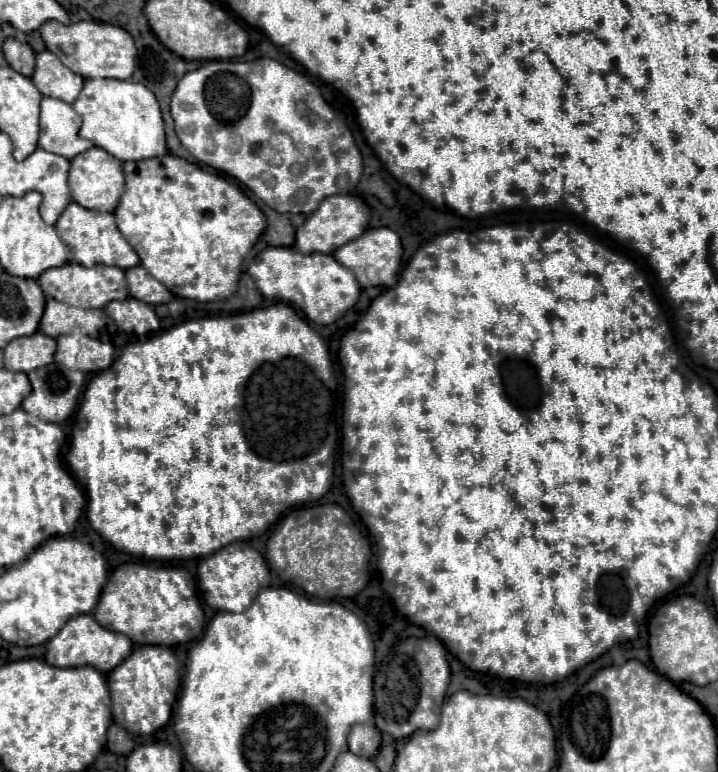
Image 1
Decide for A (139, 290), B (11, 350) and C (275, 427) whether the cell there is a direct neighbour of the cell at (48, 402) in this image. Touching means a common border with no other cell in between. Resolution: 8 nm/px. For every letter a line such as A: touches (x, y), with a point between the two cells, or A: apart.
A: apart
B: touches (40, 366)
C: touches (80, 397)

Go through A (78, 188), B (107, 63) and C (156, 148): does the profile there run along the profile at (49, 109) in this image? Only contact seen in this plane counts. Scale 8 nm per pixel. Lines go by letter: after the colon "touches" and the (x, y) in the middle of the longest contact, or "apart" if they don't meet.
A: touches (82, 152)
B: apart
C: touches (81, 125)

